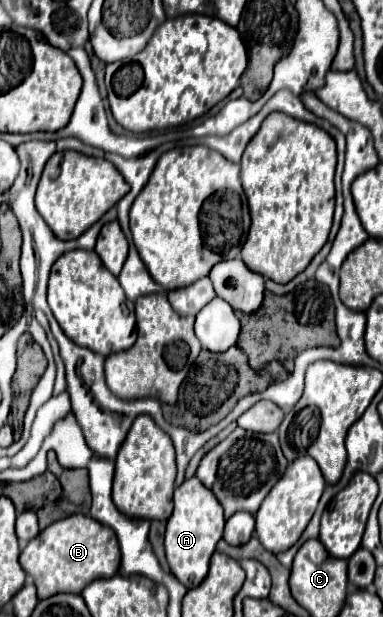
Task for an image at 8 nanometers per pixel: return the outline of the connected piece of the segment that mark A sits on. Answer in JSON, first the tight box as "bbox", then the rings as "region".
{"bbox":[164,476,224,588],"region":[[[196,476],[184,480],[174,490],[174,512],[166,524],[164,546],[172,574],[186,588],[194,588],[206,578],[210,556],[214,554],[216,544],[222,538],[222,530],[224,530],[224,510],[218,504],[214,492],[210,492]]]}

